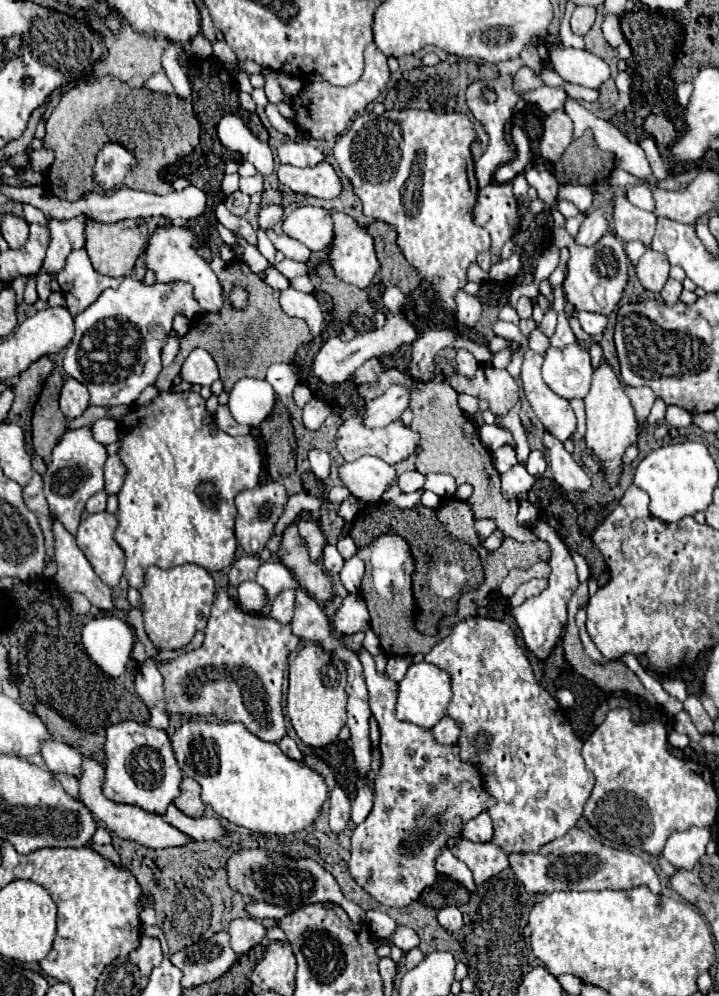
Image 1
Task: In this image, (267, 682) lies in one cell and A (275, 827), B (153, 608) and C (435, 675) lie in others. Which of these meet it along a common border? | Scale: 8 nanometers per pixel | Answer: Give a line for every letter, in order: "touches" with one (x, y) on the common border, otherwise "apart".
A: touches (247, 728)
B: touches (210, 610)
C: apart

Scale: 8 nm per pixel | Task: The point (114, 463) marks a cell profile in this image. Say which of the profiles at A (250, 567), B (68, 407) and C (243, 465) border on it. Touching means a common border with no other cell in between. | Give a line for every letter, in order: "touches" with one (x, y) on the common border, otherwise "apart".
A: apart
B: apart
C: touches (124, 474)

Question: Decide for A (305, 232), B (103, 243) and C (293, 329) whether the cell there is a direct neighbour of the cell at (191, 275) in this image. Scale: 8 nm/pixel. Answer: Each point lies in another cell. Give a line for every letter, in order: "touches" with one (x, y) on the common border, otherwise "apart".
A: apart
B: touches (152, 233)
C: touches (218, 279)

